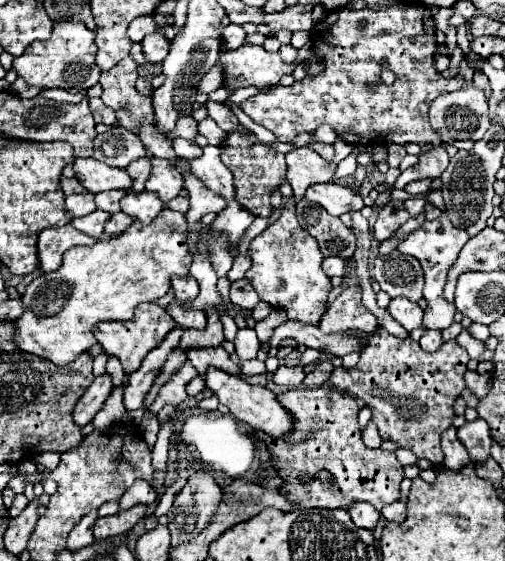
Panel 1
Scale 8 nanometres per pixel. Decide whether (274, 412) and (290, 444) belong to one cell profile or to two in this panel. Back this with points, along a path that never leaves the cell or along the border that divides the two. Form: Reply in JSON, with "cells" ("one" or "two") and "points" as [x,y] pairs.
{"cells":"two","points":[[262,431],[276,438],[289,435],[289,433],[294,431],[293,414],[289,413],[285,406],[279,403],[277,395]]}

